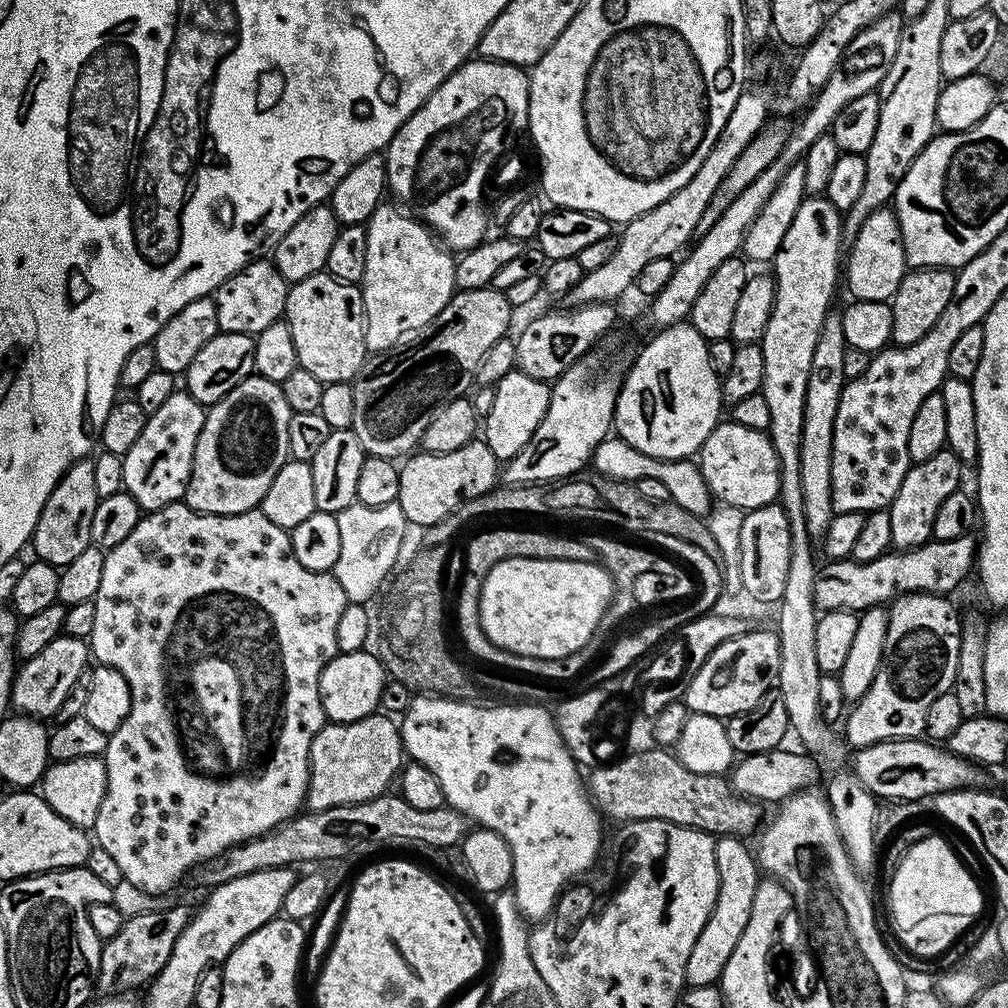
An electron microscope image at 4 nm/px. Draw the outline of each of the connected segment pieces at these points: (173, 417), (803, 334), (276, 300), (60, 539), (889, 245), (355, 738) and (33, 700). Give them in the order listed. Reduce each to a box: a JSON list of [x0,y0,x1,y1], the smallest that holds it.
[[122,390,205,513],[760,198,842,443],[214,259,289,338],[30,459,101,570],[846,207,906,301],[307,715,406,812],[11,634,90,718]]

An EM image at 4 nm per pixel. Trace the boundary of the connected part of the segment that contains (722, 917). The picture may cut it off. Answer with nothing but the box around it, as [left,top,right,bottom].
[684,834,762,985]

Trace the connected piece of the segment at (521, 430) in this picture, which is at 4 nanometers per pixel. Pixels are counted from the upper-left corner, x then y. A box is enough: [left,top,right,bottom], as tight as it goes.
[482,370,552,462]

